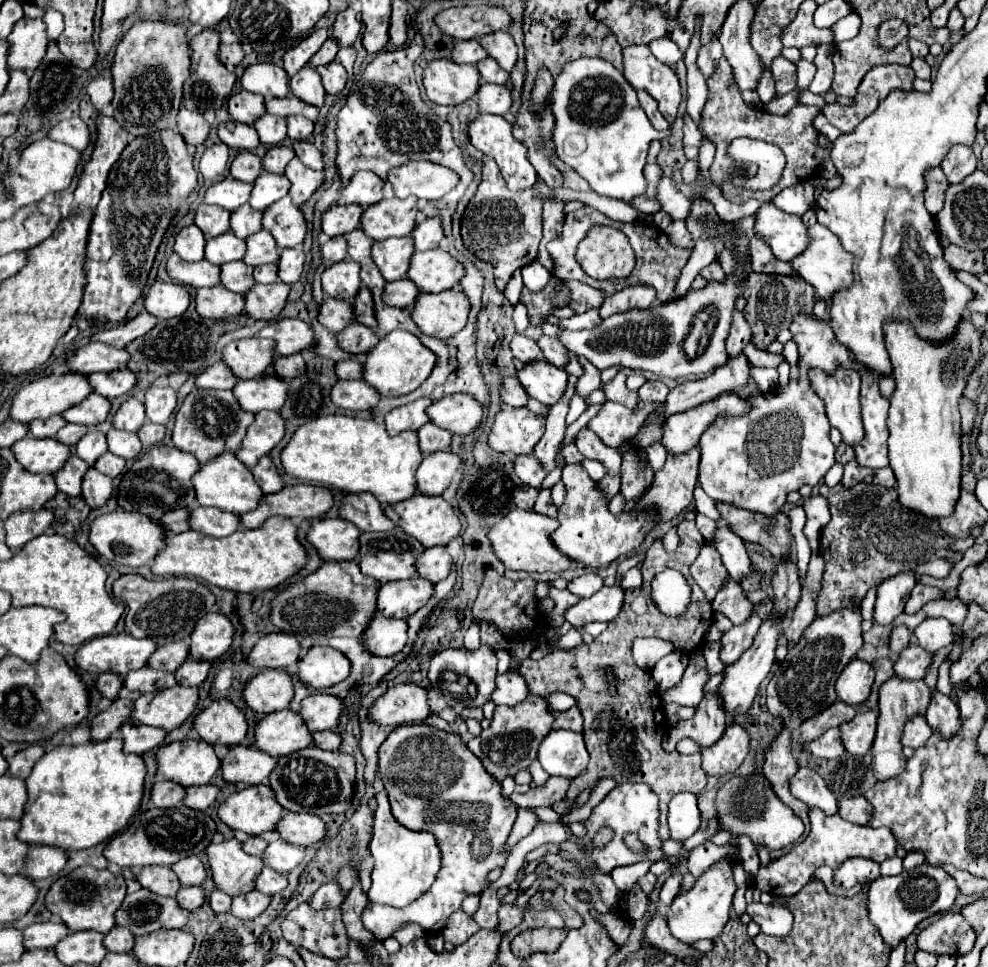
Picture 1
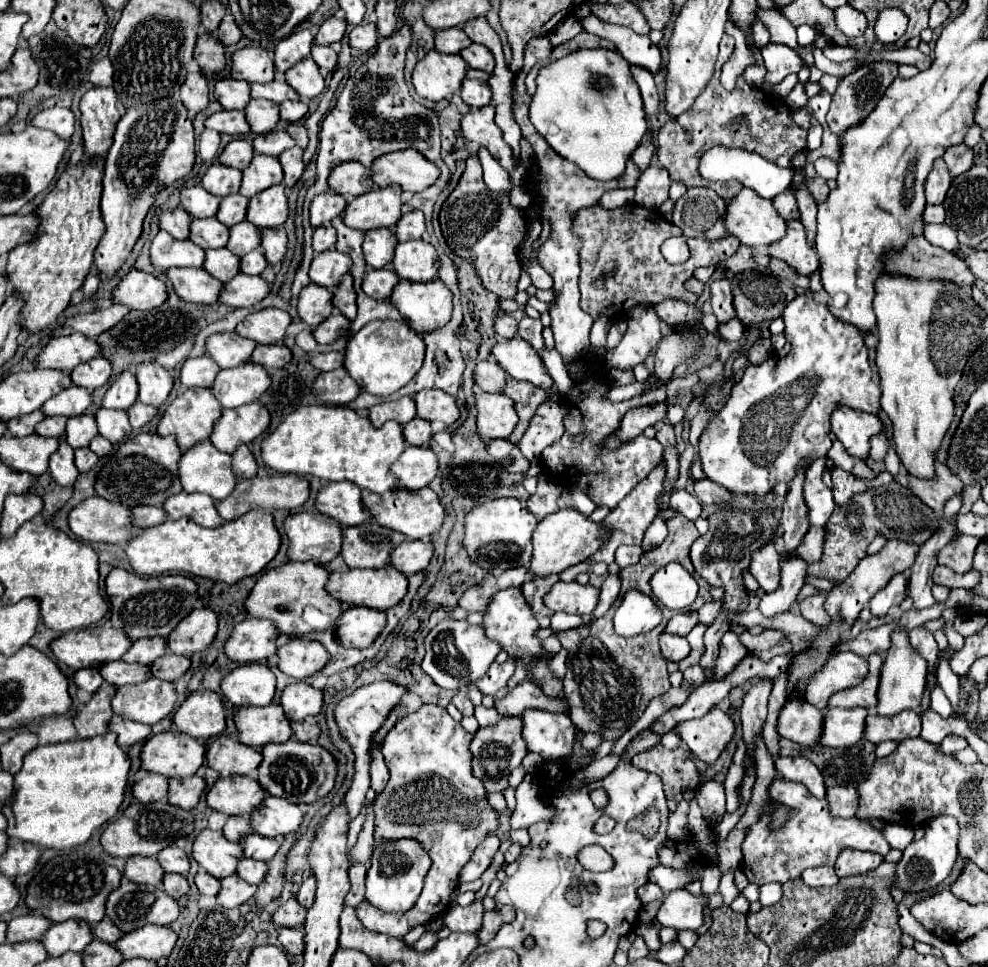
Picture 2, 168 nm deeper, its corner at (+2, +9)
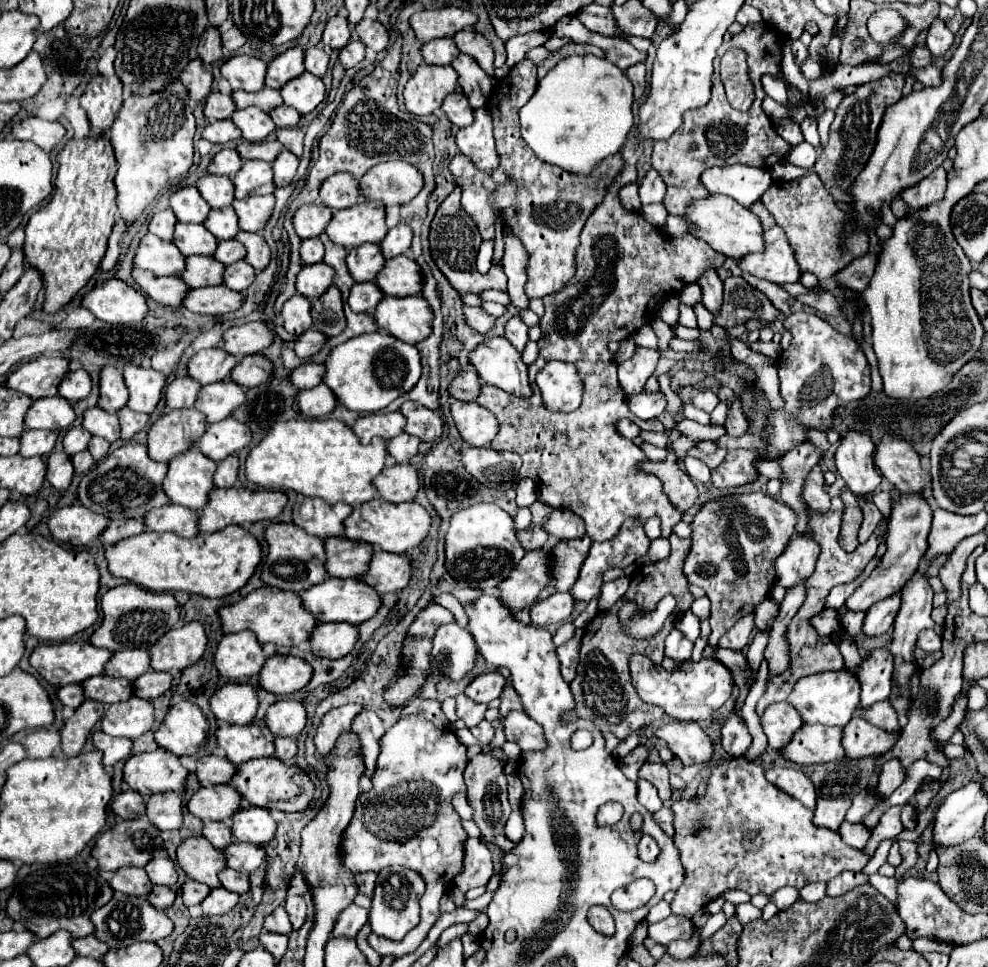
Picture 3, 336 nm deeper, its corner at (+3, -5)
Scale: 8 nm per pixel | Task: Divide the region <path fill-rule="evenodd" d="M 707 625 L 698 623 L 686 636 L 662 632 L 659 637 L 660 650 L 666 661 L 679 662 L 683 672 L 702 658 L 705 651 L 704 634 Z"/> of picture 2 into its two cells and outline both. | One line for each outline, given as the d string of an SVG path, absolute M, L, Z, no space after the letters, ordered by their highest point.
M698 623L694 626L694 629L692 629L692 631L685 636L691 647L691 651L689 655L682 659L682 661L679 661L679 669L682 672L685 671L686 668L699 662L699 660L702 658L702 654L705 651L704 634L706 630L707 625Z
M667 632L660 634L659 645L666 661L682 661L691 651L691 647L685 636Z

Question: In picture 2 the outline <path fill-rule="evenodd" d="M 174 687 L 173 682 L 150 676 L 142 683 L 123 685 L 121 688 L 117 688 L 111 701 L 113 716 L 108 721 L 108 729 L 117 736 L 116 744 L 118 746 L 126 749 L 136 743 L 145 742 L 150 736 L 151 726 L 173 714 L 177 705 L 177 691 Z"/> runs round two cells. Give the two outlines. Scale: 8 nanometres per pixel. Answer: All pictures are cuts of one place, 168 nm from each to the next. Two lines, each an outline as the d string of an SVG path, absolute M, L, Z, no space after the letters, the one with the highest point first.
M151 676L142 683L123 685L111 701L113 716L154 726L173 714L177 705L174 687L173 682Z
M112 716L108 721L108 729L115 733L115 736L117 736L116 744L123 749L136 743L145 742L151 733L151 726L122 719L118 716Z

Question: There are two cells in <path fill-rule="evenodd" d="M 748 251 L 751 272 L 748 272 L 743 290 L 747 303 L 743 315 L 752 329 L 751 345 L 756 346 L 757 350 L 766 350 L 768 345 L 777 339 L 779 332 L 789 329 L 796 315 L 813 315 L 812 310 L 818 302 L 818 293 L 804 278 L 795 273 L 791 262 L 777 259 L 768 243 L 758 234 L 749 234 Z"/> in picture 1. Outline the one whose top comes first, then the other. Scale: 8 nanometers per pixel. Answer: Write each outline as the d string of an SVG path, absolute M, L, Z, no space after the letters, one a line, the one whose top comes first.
M749 234L748 251L748 256L751 258L751 271L770 275L795 274L793 264L777 259L768 243L758 234Z
M748 272L743 296L746 300L744 309L745 320L752 329L751 345L757 350L766 350L769 344L777 339L779 332L789 329L795 316L801 313L813 315L814 304L818 302L818 293L812 285L804 281L797 273L792 275L770 275L766 273Z

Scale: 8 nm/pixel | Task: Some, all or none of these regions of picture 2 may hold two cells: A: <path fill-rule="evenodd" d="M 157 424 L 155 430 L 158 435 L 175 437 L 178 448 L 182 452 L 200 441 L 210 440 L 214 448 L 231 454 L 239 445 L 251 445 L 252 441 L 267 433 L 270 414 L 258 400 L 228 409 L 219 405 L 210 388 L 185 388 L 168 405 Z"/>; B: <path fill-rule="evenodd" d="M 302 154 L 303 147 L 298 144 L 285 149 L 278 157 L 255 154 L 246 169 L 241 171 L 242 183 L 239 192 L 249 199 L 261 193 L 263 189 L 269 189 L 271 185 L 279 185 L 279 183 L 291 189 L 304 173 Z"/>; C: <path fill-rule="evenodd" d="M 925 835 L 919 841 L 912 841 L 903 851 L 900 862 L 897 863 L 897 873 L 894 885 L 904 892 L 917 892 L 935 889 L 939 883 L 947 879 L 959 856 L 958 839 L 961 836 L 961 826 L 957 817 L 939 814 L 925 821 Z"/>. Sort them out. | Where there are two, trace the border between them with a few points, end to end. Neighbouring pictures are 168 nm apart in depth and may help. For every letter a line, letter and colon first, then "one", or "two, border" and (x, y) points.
A: two, border (223, 408), (213, 421), (209, 439)
B: two, border (277, 157), (282, 170), (283, 182)
C: one

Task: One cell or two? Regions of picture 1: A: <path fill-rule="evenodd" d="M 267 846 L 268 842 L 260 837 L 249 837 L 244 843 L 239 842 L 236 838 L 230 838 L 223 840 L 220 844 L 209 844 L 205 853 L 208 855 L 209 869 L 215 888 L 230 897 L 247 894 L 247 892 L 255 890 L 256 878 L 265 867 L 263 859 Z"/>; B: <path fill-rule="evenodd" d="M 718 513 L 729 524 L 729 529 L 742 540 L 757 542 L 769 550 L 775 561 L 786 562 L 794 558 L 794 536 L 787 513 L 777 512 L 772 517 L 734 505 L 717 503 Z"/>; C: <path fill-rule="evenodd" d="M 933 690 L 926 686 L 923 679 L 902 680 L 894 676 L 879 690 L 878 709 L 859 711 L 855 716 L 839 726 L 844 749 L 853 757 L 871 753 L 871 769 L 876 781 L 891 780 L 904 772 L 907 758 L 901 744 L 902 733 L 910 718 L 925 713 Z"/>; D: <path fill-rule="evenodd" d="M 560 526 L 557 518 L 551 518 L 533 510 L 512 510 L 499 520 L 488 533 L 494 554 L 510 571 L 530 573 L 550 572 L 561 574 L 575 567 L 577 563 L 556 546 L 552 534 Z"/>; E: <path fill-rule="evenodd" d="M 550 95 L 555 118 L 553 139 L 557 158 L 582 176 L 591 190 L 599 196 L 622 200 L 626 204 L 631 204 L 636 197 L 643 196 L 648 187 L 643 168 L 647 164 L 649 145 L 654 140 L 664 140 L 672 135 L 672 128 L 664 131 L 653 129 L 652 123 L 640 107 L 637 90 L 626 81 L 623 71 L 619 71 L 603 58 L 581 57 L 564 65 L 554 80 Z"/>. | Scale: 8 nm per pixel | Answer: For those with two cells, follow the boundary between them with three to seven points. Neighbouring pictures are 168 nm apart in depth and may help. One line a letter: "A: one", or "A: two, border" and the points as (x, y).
A: two, border (242, 843), (241, 846), (247, 853), (262, 859)
B: one
C: two, border (878, 709), (875, 737), (869, 750), (870, 752)
D: one
E: one

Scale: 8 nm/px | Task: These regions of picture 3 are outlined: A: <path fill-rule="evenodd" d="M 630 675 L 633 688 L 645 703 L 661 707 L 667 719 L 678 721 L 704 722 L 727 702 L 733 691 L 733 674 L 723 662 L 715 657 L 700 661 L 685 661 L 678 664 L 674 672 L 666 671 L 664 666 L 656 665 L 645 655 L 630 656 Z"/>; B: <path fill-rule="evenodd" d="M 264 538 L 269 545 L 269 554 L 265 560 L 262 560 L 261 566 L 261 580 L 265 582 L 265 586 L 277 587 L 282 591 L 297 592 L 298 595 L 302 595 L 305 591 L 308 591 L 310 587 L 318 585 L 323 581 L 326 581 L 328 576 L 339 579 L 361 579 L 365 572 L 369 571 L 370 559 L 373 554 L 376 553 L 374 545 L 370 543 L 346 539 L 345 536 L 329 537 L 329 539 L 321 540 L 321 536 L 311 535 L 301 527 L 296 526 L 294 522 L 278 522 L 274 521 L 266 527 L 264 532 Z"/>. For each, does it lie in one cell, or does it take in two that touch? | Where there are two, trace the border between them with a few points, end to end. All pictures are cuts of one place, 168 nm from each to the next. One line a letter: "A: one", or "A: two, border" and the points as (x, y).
A: one
B: two, border (323, 541), (322, 545), (325, 550), (324, 566), (328, 575)

